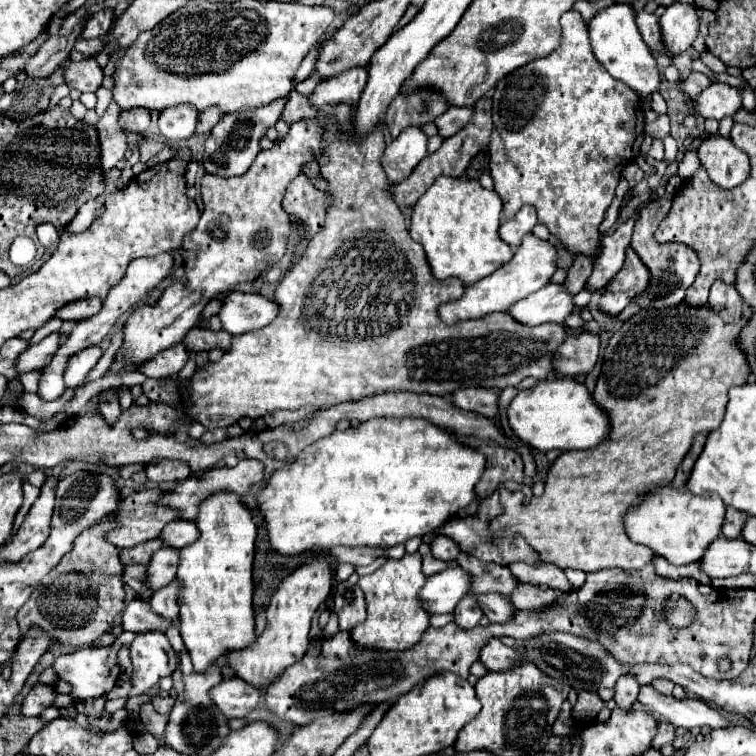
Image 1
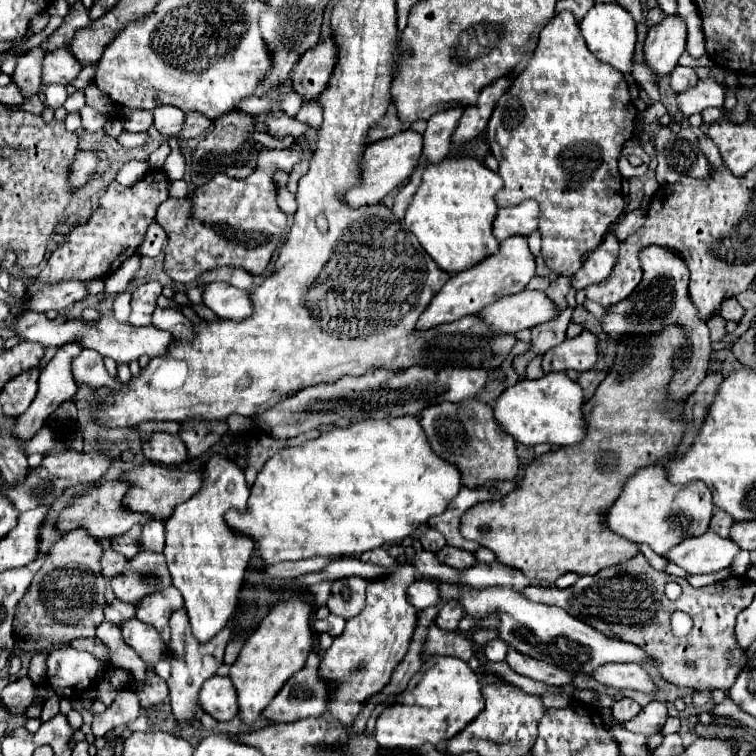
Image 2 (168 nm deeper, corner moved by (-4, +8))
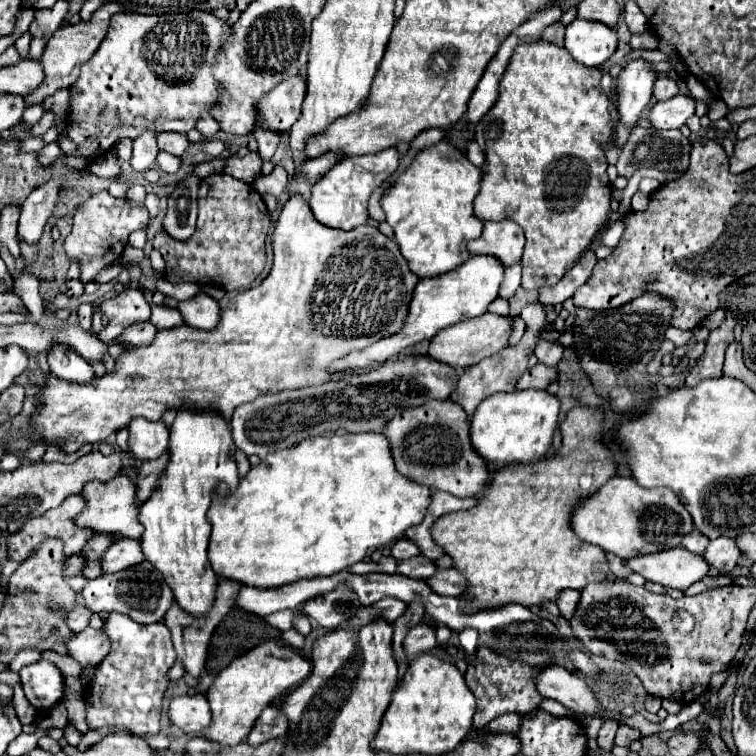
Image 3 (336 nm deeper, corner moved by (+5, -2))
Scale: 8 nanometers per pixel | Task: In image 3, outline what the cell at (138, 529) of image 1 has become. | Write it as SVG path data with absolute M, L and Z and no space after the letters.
M71 495L71 497L65 499L59 507L49 509L49 511L45 511L43 515L29 519L15 535L11 535L11 537L7 539L7 557L13 559L13 561L17 561L17 563L21 563L21 561L25 561L25 559L29 557L29 553L33 551L33 547L35 547L37 543L41 543L41 541L45 541L45 539L49 539L49 537L55 537L55 539L61 539L61 541L63 541L63 553L65 553L65 555L81 553L81 547L85 545L85 539L89 539L89 535L93 535L91 531L81 529L81 527L77 527L77 525L73 523L75 515L79 515L83 507L85 507L85 499L83 499L81 495Z

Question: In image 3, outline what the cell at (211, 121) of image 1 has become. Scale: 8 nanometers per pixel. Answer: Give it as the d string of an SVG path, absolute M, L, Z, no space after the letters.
M161 133L161 135L157 135L157 147L159 147L159 151L167 151L167 153L173 153L179 157L189 147L189 141L183 133Z

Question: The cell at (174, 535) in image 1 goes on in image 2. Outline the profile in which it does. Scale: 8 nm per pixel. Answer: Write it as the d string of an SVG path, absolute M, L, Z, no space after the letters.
M154 519L142 527L142 549L146 551L164 551L164 535L166 535L166 519Z

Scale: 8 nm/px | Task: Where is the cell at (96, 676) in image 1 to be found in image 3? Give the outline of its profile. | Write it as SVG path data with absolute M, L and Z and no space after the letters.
M37 661L25 665L21 671L21 685L27 701L37 711L51 709L63 697L63 675L49 661Z

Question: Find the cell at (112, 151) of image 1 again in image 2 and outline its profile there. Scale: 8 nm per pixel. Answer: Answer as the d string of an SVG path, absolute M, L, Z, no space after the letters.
M78 151L76 159L72 163L70 185L72 187L82 187L90 177L96 175L98 163L100 163L100 157L96 155L96 151Z

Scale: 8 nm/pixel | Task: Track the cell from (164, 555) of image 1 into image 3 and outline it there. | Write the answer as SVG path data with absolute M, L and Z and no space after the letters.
M149 561L133 565L133 567L125 569L125 571L119 571L117 575L97 577L97 579L93 579L93 581L89 581L85 585L81 595L83 595L85 607L89 611L93 611L93 613L119 611L119 613L129 615L137 623L143 623L143 625L163 621L165 611L173 603L173 593L169 589L169 585L165 583L163 575Z

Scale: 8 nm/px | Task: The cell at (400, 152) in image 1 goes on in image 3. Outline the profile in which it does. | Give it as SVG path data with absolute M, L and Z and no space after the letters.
M385 149L375 155L365 157L343 157L341 163L335 163L311 189L309 207L313 211L313 217L327 227L351 231L359 225L365 225L367 215L367 201L373 189L377 189L383 181L387 181L399 167L399 153L397 149Z

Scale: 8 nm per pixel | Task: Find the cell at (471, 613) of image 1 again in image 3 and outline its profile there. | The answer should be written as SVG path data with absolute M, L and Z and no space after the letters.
M419 623L417 627L413 627L409 633L407 633L407 637L405 637L405 641L403 641L403 651L405 651L405 655L411 659L411 657L415 657L415 655L421 655L421 653L427 653L427 651L431 651L433 647L435 647L435 629L433 627L429 627L429 625L423 625L423 623Z

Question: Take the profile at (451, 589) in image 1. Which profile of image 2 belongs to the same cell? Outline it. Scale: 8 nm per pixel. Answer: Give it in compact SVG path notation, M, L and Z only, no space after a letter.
M418 579L414 585L410 585L410 603L420 611L442 605L440 585L430 579Z

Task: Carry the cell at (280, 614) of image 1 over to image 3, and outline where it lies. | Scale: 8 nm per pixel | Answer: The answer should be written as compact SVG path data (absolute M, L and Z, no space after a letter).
M265 641L257 649L237 657L227 665L211 683L205 693L211 707L211 725L201 731L201 735L209 741L217 741L223 745L237 745L245 741L259 713L271 705L279 695L291 691L309 675L309 661L303 659L295 649L285 647L277 641Z

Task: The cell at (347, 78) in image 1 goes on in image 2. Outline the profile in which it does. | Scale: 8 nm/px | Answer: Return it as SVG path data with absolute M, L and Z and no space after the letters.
M316 99L304 101L302 109L298 111L296 117L298 117L298 121L308 123L310 127L320 127L320 123L322 123L322 105Z

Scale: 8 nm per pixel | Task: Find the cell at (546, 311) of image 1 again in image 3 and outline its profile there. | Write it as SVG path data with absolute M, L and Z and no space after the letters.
M485 313L481 317L473 317L467 321L461 321L453 327L447 327L445 331L439 331L429 345L429 357L433 357L435 361L449 365L453 369L457 367L471 367L475 363L479 363L481 359L495 355L497 351L501 351L503 347L507 347L507 339L511 335L511 323L513 319L509 317L499 317L493 313Z

